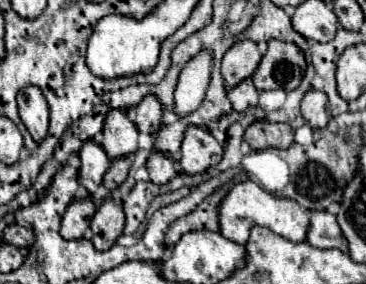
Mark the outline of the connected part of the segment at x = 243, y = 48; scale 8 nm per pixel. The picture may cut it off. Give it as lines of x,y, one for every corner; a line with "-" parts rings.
246,39
246,41
234,43
222,59
222,75
224,75
226,87
232,89
244,79
252,77
254,69
260,65
260,59
262,55
254,41

